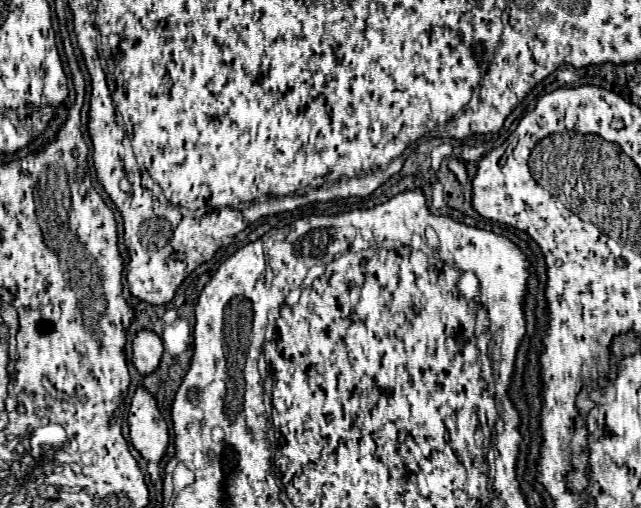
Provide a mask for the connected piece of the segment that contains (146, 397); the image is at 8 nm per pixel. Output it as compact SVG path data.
M138 387L134 393L128 423L130 441L138 449L138 453L148 463L160 463L170 443L168 425L162 419L154 397L144 387Z

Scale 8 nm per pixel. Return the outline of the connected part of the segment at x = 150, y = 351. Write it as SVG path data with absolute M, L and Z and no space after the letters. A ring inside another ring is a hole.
M140 331L134 339L132 363L140 375L150 375L160 365L164 353L162 339L154 331Z

